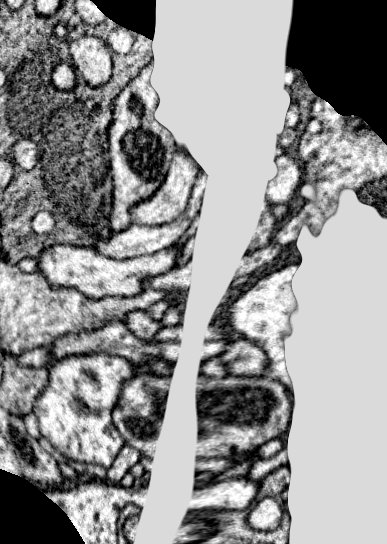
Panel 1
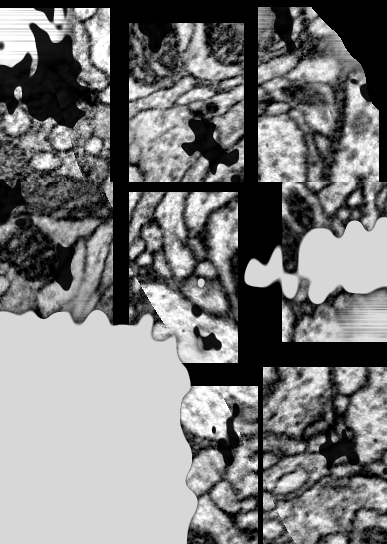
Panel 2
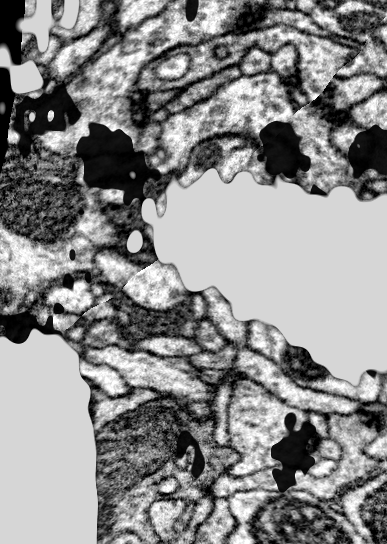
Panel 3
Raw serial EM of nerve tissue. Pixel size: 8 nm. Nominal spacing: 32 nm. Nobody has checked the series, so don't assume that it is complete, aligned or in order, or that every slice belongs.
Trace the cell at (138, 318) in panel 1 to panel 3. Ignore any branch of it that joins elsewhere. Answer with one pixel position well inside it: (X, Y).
(207, 339)

